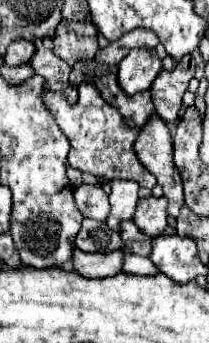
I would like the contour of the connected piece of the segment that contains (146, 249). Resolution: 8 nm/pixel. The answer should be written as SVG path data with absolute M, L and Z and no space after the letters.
M121 221L121 237L125 243L125 251L135 255L151 255L151 237L137 229L133 221Z

